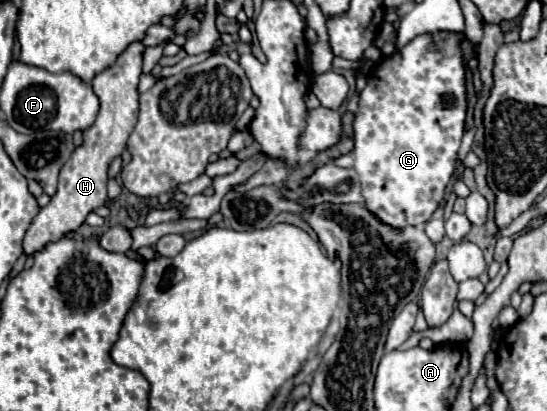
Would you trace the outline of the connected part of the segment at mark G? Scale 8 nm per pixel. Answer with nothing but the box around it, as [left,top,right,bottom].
[354,35,466,227]

